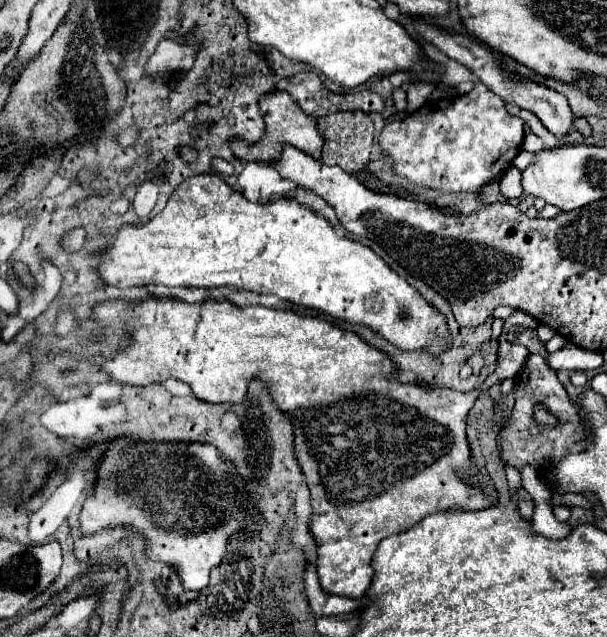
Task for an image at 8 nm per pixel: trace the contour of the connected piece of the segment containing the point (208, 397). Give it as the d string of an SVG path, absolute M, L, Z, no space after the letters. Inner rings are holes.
M149 299L143 303L125 303L125 301L107 301L95 307L95 317L101 329L107 327L117 327L123 323L129 323L133 329L133 341L127 349L119 351L117 357L113 357L111 361L101 363L101 369L105 373L109 373L115 381L119 383L129 383L129 385L151 385L151 383L165 383L167 379L179 379L183 383L187 383L193 391L193 395L201 401L207 403L239 403L245 399L247 395L247 385L253 377L259 377L261 381L269 383L269 393L273 397L273 401L285 411L289 413L291 421L299 427L295 431L295 453L297 453L297 461L301 465L303 475L307 477L307 485L311 491L311 521L309 521L309 531L317 543L317 575L321 581L321 587L325 593L331 595L345 595L351 599L361 599L367 593L367 587L371 585L371 557L379 545L381 539L385 539L391 533L401 533L411 529L413 525L417 525L423 517L433 515L437 511L447 511L447 509L467 509L467 511L475 511L475 509L487 509L491 507L489 495L483 493L481 489L471 489L469 485L463 483L461 475L469 473L475 475L473 469L473 461L469 457L469 443L467 443L467 435L465 435L465 419L469 409L473 407L481 387L493 387L497 383L497 379L507 379L507 377L515 377L521 367L525 365L529 351L523 345L517 343L509 343L505 337L499 339L499 349L497 349L497 369L473 391L469 393L459 393L459 391L451 391L445 387L419 387L419 385L405 385L397 379L397 367L395 363L381 351L373 349L371 345L367 345L365 341L361 341L361 337L353 331L341 329L331 325L329 321L323 321L321 317L301 317L293 311L279 311L279 309L267 309L267 307L237 307L231 305L229 301L199 301L199 303L185 303L185 301L177 301L177 299Z

